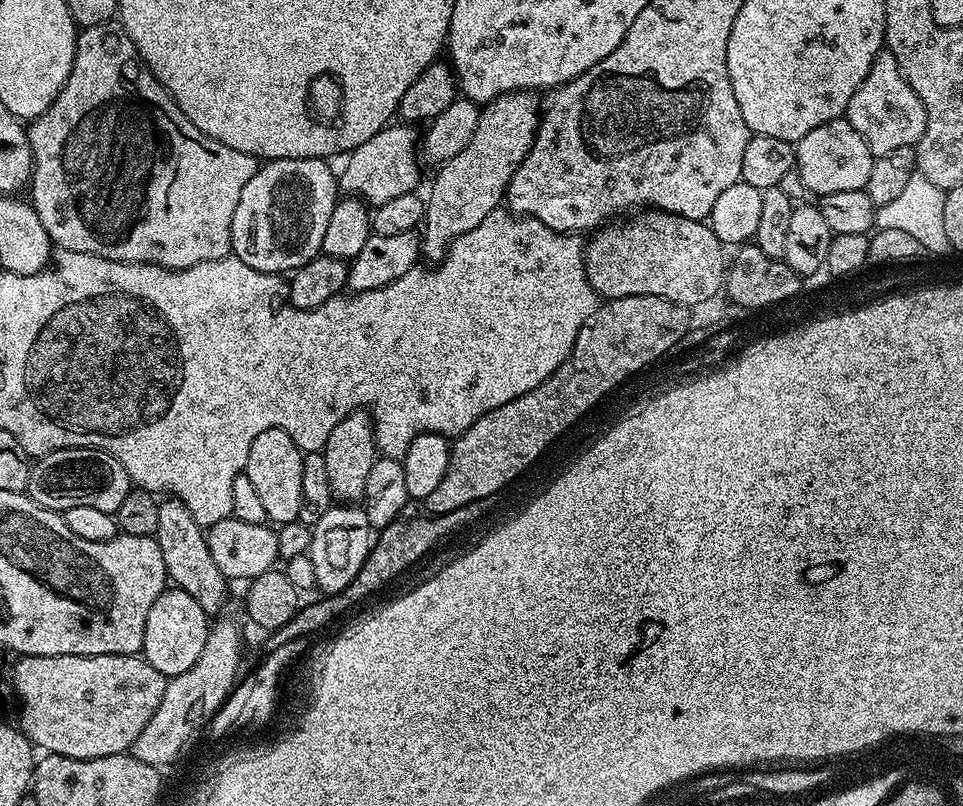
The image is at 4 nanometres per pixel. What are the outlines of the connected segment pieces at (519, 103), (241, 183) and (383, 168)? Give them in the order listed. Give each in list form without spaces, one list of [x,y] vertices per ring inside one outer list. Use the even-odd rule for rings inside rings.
[[[531,91],[508,92],[483,105],[482,115],[470,144],[460,154],[439,165],[436,181],[426,195],[420,251],[428,262],[444,259],[448,248],[462,234],[474,230],[492,212],[501,207],[514,170],[522,166],[540,125],[542,104]]]
[[[110,19],[104,24],[98,26],[90,26],[89,28],[80,28],[76,37],[76,53],[74,54],[74,62],[70,74],[66,78],[66,82],[62,86],[62,90],[58,94],[58,98],[54,98],[54,102],[47,110],[35,120],[27,125],[28,141],[30,142],[30,150],[32,151],[32,178],[30,181],[30,203],[33,210],[38,214],[38,218],[42,218],[42,226],[46,226],[46,234],[52,239],[53,245],[57,249],[65,252],[85,252],[86,254],[94,254],[101,256],[107,260],[123,260],[130,264],[159,264],[162,268],[189,268],[195,264],[202,262],[210,262],[211,260],[220,260],[223,256],[232,252],[232,223],[234,222],[234,210],[238,210],[238,198],[242,198],[242,190],[246,186],[246,182],[250,182],[250,178],[254,178],[258,161],[255,156],[250,154],[242,154],[242,150],[230,150],[230,146],[222,146],[222,142],[218,142],[214,138],[210,138],[206,134],[202,134],[202,130],[198,130],[198,126],[194,126],[194,122],[190,122],[190,118],[186,118],[186,114],[182,114],[182,110],[174,102],[174,98],[167,92],[158,82],[158,78],[154,78],[154,74],[144,64],[144,59],[138,54],[138,50],[134,46],[134,42],[130,42],[130,34],[126,34],[126,30],[115,19]]]
[[[392,122],[382,129],[374,138],[362,142],[354,151],[347,153],[344,169],[338,172],[338,188],[341,193],[352,198],[359,198],[369,206],[382,202],[390,202],[390,198],[398,198],[398,194],[416,192],[416,166],[418,167],[418,132],[407,122]]]

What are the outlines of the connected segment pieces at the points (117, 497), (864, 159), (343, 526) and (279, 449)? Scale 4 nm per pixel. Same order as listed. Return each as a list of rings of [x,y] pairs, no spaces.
[[[63,448],[39,457],[32,464],[26,495],[38,506],[63,514],[70,506],[95,506],[116,514],[134,485],[128,471],[109,452],[98,448]]]
[[[846,118],[831,120],[822,126],[814,126],[806,138],[795,141],[796,167],[809,193],[816,192],[817,197],[826,194],[838,194],[841,190],[865,190],[870,180],[873,163],[872,145],[850,126]]]
[[[334,506],[326,510],[326,514],[322,514],[311,531],[312,545],[307,554],[310,562],[314,562],[316,588],[324,594],[340,592],[350,585],[354,574],[362,570],[362,562],[366,562],[368,550],[372,546],[374,532],[364,509],[360,506]]]
[[[281,428],[262,430],[254,442],[250,442],[250,454],[246,458],[243,475],[250,478],[254,490],[260,495],[262,506],[266,509],[269,521],[273,525],[281,526],[286,523],[299,521],[300,507],[304,501],[302,494],[302,466],[304,453]]]

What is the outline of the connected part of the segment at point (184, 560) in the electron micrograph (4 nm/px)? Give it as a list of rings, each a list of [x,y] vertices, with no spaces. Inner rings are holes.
[[[164,498],[159,501],[158,526],[154,539],[160,548],[169,581],[186,594],[190,594],[190,598],[200,603],[204,612],[219,613],[224,599],[229,599],[230,581],[222,574],[222,570],[218,570],[218,565],[214,562],[214,554],[210,554],[205,529],[193,518],[190,510],[186,510],[181,500]]]

